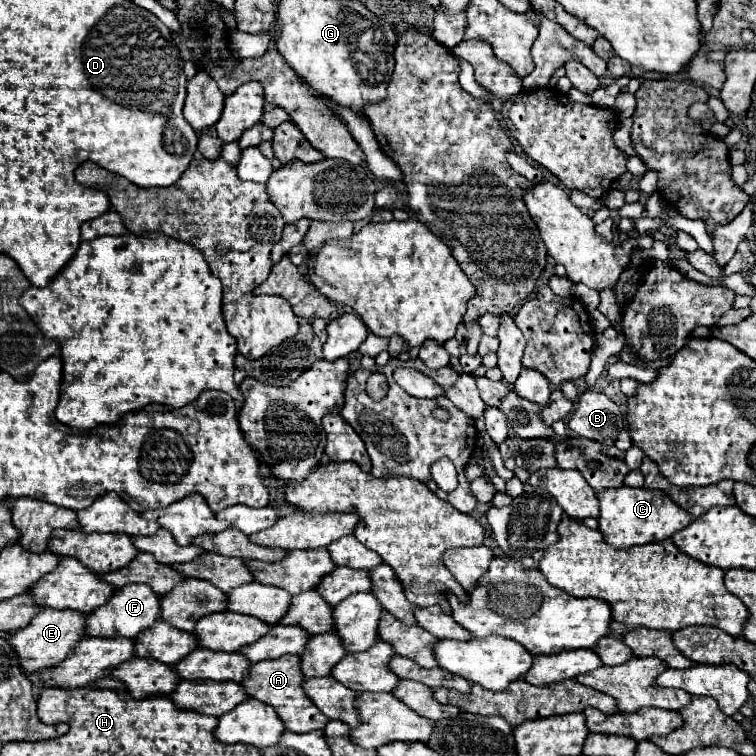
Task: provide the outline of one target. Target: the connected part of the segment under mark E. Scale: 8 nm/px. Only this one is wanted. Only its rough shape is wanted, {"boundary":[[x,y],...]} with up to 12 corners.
{"boundary":[[41,609],[9,643],[23,673],[57,665],[83,639],[81,613]]}

